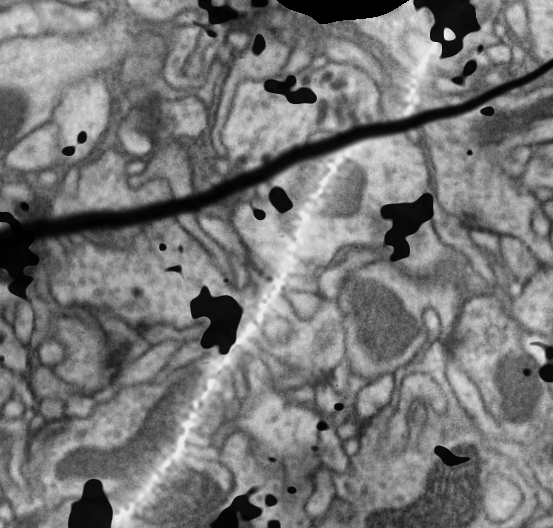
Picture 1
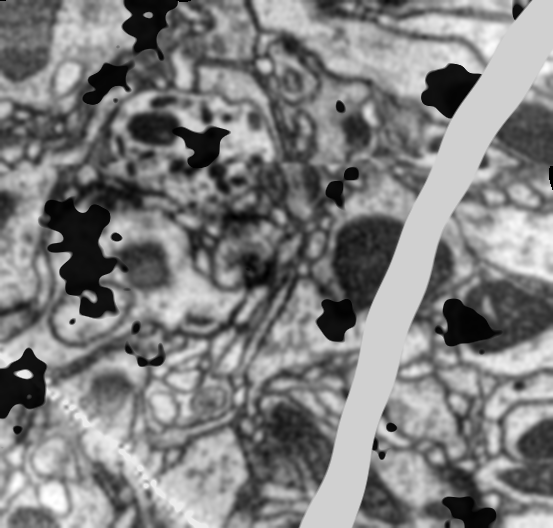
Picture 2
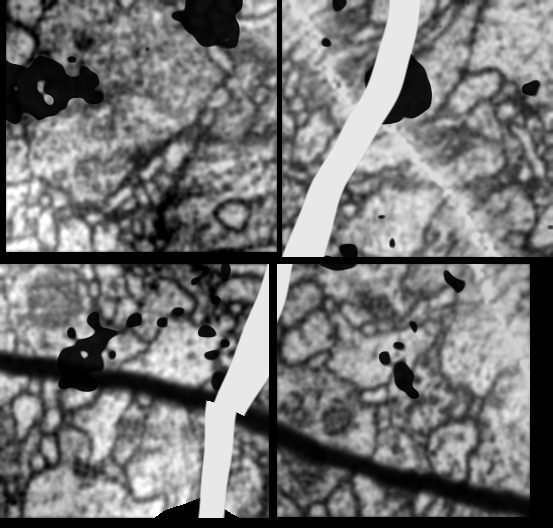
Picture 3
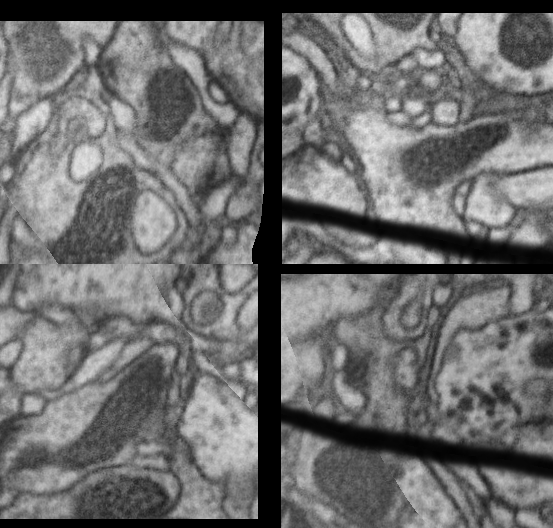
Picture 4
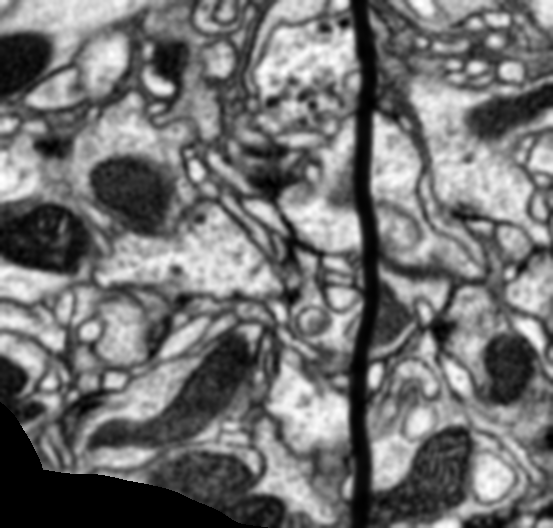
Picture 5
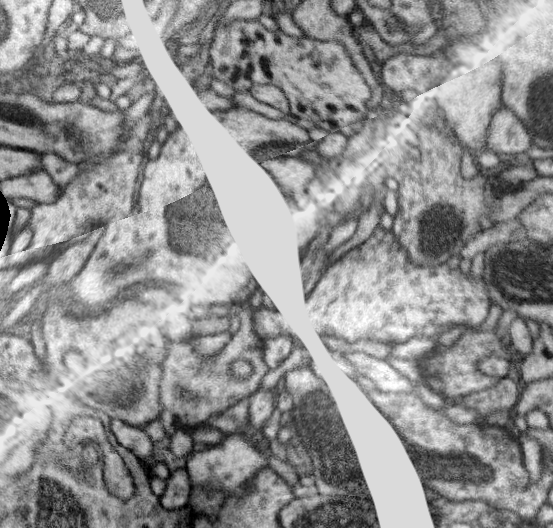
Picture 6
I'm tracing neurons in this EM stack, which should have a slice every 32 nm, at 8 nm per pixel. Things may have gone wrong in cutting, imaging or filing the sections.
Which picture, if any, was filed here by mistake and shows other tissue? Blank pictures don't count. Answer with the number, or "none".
3

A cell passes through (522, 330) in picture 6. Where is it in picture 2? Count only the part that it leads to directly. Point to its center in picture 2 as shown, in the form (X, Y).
(487, 383)

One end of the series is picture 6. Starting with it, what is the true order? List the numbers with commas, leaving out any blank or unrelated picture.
6, 1, 5, 4, 2

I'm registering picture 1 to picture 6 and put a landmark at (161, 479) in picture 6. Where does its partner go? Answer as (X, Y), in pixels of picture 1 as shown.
(346, 438)

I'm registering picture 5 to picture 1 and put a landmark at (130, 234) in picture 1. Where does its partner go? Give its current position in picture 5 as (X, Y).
(170, 218)

